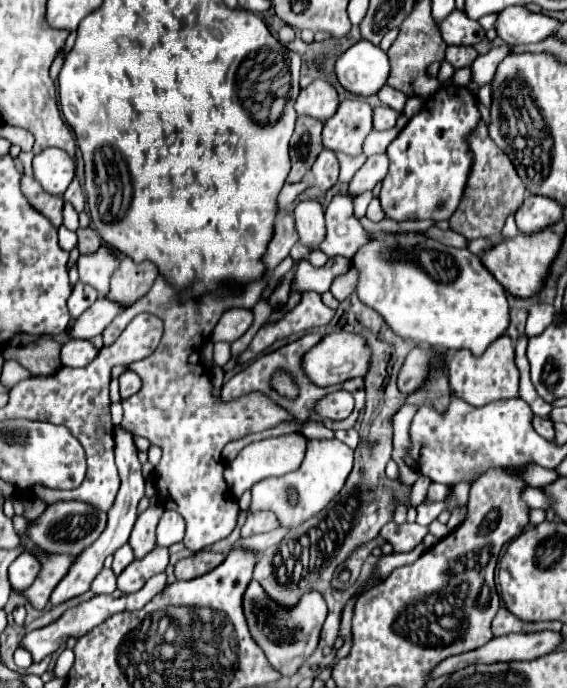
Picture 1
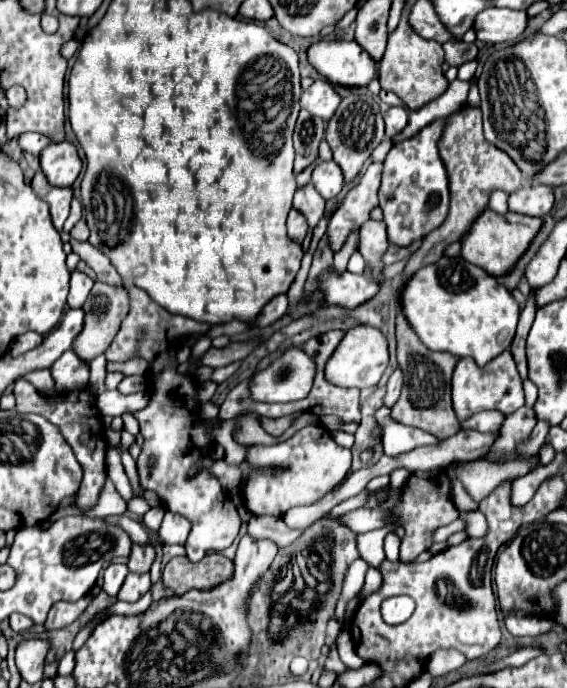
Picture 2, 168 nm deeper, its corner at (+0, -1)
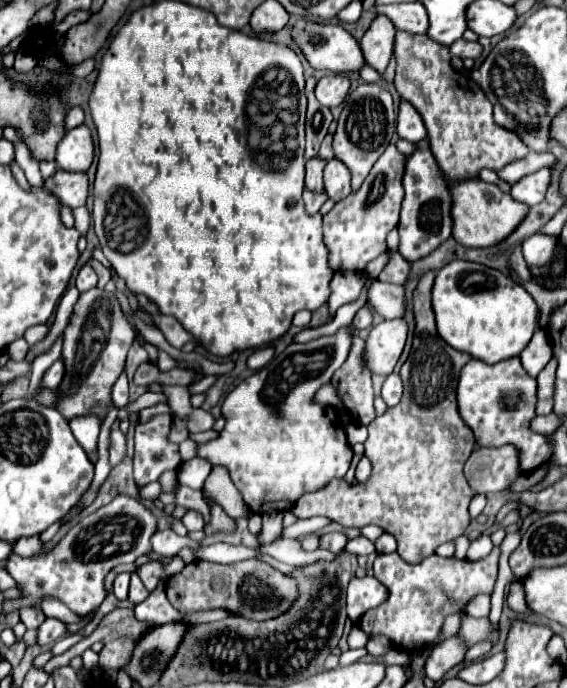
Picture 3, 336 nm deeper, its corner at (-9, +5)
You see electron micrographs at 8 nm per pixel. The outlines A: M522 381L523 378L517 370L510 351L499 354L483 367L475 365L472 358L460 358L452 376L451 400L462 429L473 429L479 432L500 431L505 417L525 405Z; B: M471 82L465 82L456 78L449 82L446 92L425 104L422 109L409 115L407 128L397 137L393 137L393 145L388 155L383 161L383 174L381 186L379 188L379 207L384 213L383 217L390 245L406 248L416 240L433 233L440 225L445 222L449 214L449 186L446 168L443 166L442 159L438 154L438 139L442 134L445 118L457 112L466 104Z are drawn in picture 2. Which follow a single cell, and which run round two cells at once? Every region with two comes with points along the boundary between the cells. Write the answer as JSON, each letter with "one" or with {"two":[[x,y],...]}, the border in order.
{"A":{"two":[[505,416],[497,409],[487,409],[475,412],[461,422]]},"B":{"two":[[444,119],[437,118],[426,124],[415,134],[402,140],[396,140],[393,143]]}}

